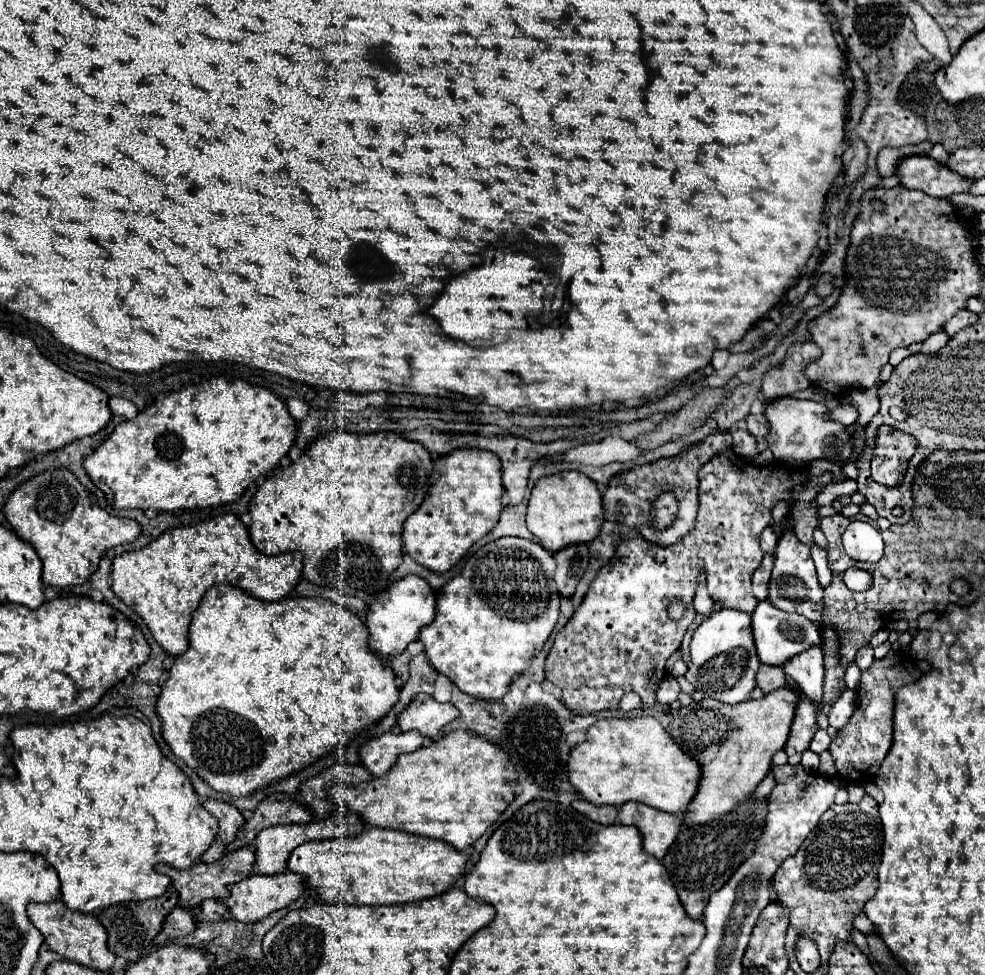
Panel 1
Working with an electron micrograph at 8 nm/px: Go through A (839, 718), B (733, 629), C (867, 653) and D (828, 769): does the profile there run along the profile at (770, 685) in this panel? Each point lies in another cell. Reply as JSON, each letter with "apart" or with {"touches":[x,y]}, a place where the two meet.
{"A":"apart","B":{"touches":[755,675]},"C":"apart","D":"apart"}

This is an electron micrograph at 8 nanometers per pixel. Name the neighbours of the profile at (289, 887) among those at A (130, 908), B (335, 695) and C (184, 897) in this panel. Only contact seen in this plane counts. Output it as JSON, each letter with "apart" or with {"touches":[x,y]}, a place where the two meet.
{"A":"apart","B":"apart","C":{"touches":[233,883]}}

